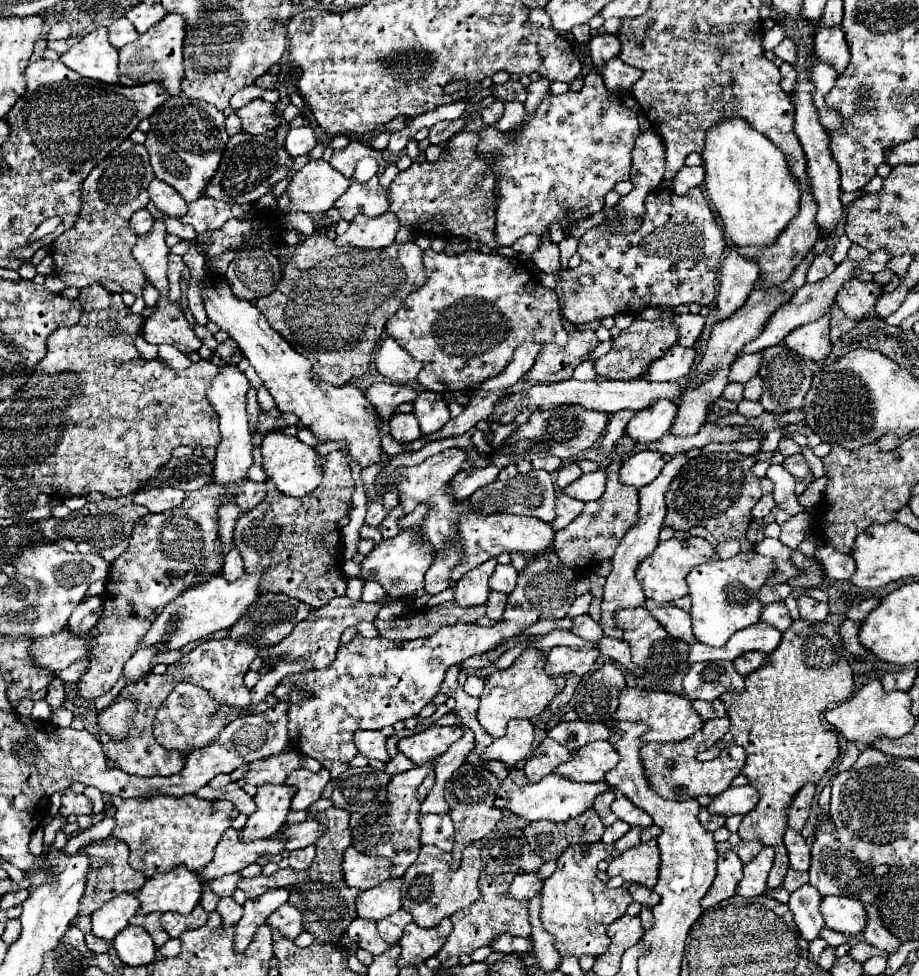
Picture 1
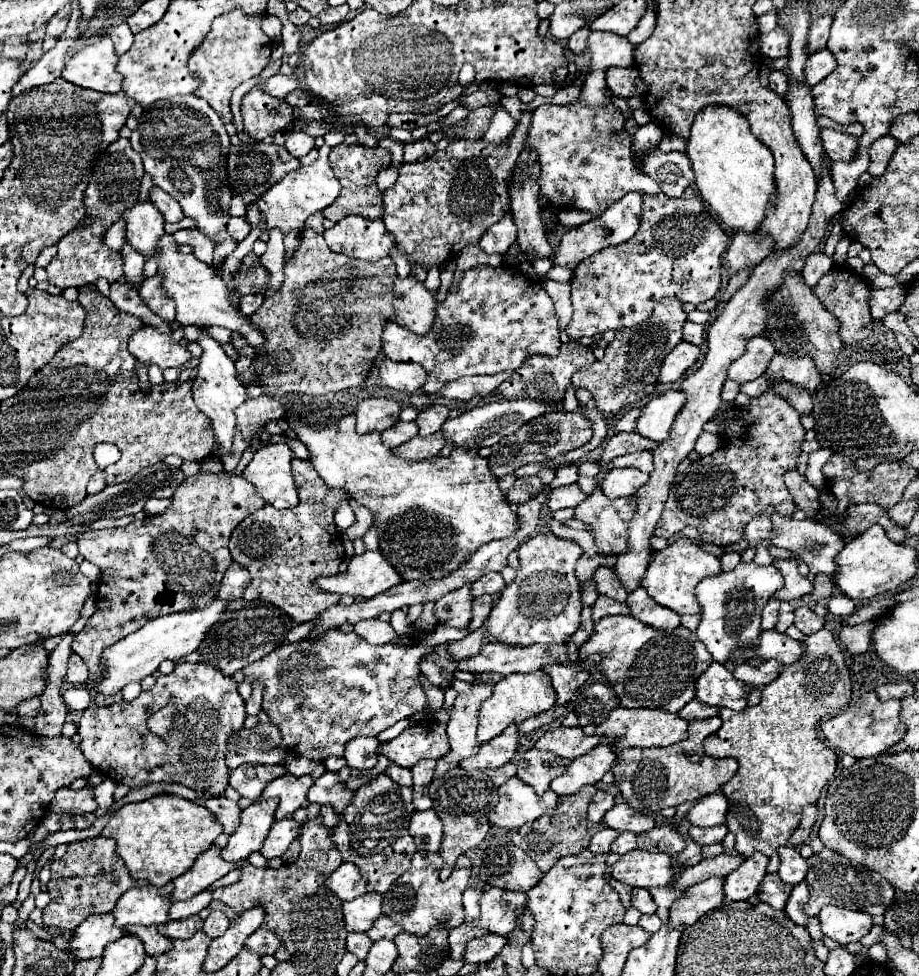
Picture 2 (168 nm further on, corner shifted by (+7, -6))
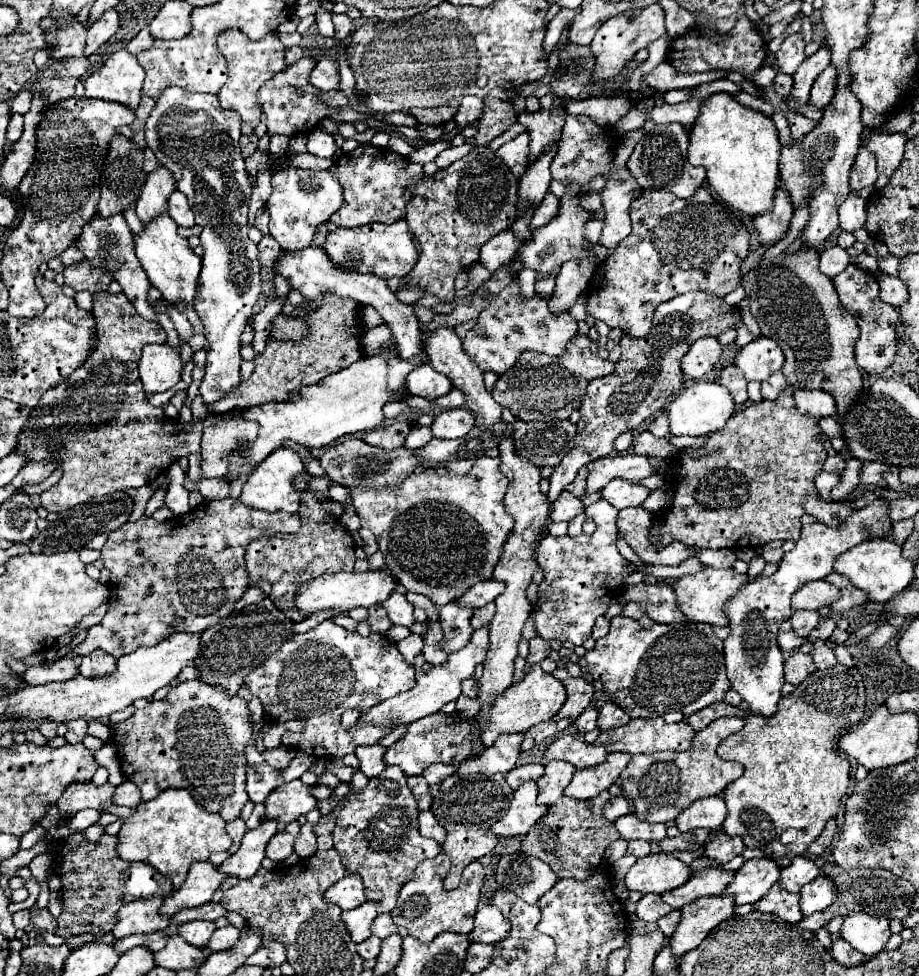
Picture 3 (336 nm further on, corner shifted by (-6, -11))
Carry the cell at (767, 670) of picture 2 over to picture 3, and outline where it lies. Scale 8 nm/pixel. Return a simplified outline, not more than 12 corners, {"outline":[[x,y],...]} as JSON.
{"outline":[[792,654],[784,664],[790,684],[800,684],[818,668],[812,656]]}

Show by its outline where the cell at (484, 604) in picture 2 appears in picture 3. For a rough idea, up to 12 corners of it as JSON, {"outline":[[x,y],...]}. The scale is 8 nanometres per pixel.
{"outline":[[494,602],[476,608],[470,618],[472,628],[480,628],[494,618]]}

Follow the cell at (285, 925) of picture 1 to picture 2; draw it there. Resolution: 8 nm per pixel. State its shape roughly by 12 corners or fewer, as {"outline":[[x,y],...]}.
{"outline":[[259,927],[245,947],[259,955],[273,955],[281,939],[269,927]]}

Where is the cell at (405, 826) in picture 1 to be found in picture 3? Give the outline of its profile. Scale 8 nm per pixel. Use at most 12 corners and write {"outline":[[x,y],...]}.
{"outline":[[404,772],[350,790],[332,832],[346,874],[392,912],[422,860]]}

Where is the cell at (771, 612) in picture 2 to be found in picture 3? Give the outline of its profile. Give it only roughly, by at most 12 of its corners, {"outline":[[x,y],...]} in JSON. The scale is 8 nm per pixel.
{"outline":[[790,620],[780,624],[778,644],[782,650],[794,652],[804,642],[796,636]]}

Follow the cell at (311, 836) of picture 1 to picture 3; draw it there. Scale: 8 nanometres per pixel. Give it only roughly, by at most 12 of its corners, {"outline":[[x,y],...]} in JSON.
{"outline":[[290,822],[266,844],[266,856],[274,862],[286,860],[294,852],[300,832],[298,822]]}

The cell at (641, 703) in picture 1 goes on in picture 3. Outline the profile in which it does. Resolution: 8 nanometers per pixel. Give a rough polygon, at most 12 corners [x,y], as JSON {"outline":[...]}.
{"outline":[[630,720],[600,732],[606,752],[688,750],[688,722]]}

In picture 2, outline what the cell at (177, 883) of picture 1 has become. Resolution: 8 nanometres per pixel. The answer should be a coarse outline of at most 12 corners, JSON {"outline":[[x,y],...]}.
{"outline":[[173,883],[123,893],[115,925],[159,925],[169,919]]}

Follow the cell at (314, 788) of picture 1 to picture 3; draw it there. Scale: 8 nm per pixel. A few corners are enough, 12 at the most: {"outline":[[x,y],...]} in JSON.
{"outline":[[292,780],[268,794],[266,818],[278,830],[314,810],[310,786]]}

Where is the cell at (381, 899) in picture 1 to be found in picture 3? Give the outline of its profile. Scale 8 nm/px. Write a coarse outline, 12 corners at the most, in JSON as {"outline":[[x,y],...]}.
{"outline":[[374,902],[342,912],[352,942],[360,944],[372,934],[378,910]]}

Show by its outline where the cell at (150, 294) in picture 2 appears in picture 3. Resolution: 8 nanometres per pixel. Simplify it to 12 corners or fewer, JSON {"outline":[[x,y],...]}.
{"outline":[[174,306],[168,308],[176,332],[184,344],[190,342],[194,330],[188,318]]}

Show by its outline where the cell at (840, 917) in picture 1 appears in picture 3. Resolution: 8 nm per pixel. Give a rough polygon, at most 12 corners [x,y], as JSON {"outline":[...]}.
{"outline":[[848,914],[840,936],[864,956],[882,952],[888,920]]}

